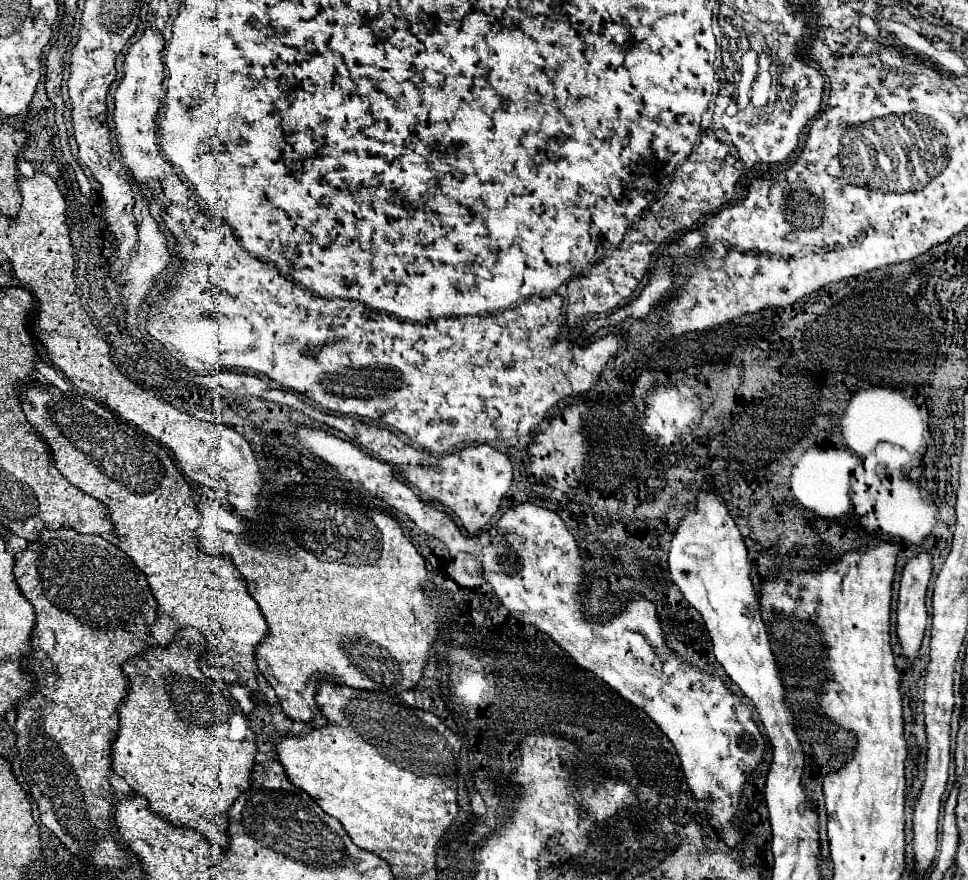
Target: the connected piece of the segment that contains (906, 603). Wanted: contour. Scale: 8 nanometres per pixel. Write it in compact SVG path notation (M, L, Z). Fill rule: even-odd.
M921 552L915 558L911 558L901 574L901 590L899 590L899 604L897 604L897 638L903 650L903 656L913 662L921 648L925 624L927 624L927 610L925 610L925 592L931 578L931 554Z

